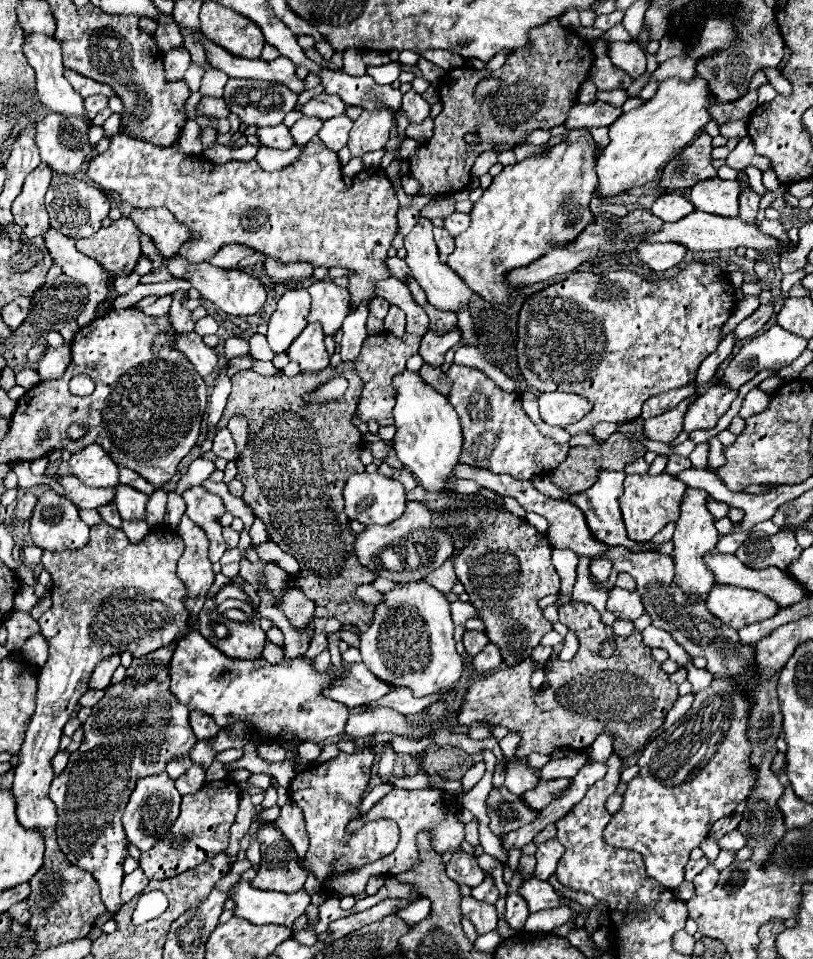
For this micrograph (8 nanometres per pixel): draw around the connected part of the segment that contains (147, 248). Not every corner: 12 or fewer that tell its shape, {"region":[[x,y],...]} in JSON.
{"region":[[140,234],[142,256],[152,262],[152,270],[162,266],[162,254],[150,236]]}

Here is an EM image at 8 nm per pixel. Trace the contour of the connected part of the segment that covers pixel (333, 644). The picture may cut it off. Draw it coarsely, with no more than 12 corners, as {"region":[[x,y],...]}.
{"region":[[337,632],[327,640],[332,666],[346,674],[322,688],[324,698],[348,708],[390,692],[364,664],[348,664],[338,652]]}

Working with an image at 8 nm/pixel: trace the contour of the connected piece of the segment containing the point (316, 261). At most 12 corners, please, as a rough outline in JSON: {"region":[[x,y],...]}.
{"region":[[126,134],[88,176],[164,206],[206,262],[238,242],[388,278],[400,208],[382,168],[346,186],[318,136],[296,162],[214,164]]}

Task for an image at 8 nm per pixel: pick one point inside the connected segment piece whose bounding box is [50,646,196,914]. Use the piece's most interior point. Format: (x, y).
(137, 727)

